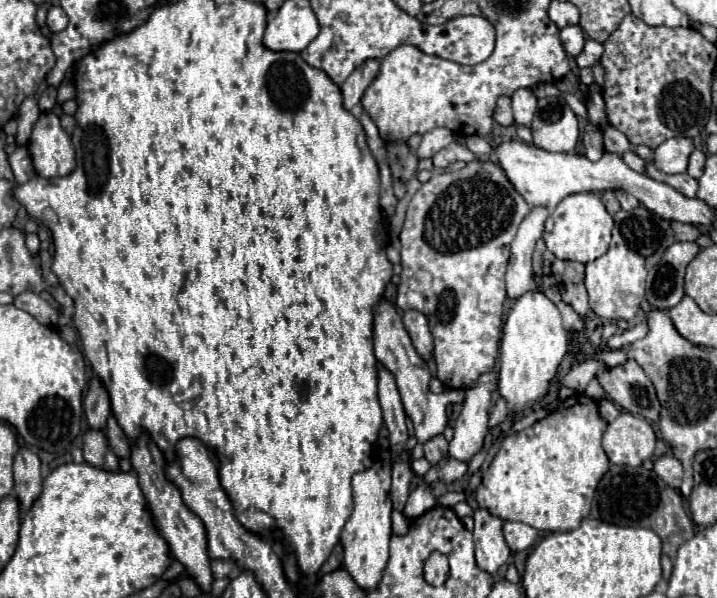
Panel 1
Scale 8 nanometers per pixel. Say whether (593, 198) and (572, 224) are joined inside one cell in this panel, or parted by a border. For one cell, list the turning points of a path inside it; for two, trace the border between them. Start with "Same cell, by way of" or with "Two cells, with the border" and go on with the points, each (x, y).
Same cell, by way of (590, 217)

